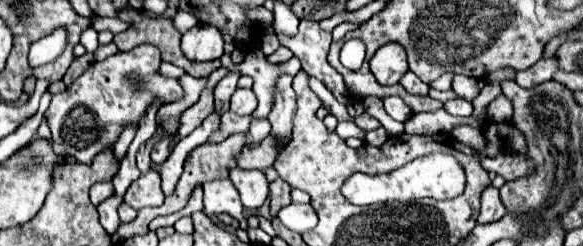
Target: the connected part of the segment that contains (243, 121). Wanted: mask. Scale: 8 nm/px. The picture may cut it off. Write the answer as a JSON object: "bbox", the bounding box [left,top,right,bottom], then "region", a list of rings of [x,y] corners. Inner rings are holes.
{"bbox":[207,112,251,144],"region":[[[225,112],[221,116],[221,126],[219,130],[215,130],[207,144],[217,144],[217,142],[223,142],[225,138],[233,136],[233,134],[239,134],[239,132],[247,132],[249,130],[249,122],[251,122],[251,116],[237,116],[235,112]]]}

